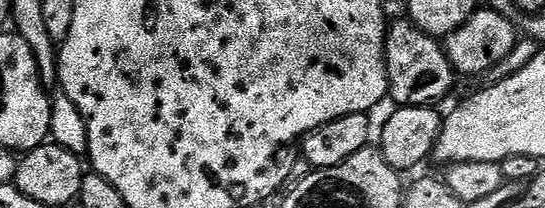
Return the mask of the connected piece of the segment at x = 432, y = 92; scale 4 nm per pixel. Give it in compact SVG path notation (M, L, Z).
M392 20L387 26L387 91L390 100L395 100L396 106L429 105L434 106L455 85L457 74L451 60L447 58L447 50L436 38L430 37L425 31L411 24L410 20Z

